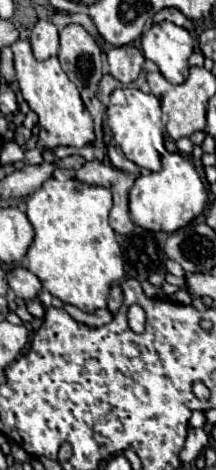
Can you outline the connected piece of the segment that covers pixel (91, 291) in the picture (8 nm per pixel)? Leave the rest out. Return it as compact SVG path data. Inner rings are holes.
M50 177L38 191L28 197L28 219L34 227L34 241L30 245L21 266L30 269L42 283L46 291L58 297L64 303L70 303L86 313L106 307L106 299L112 283L124 277L124 259L120 245L112 227L108 225L108 213L112 209L112 193L106 187L86 185L78 179L54 179Z

